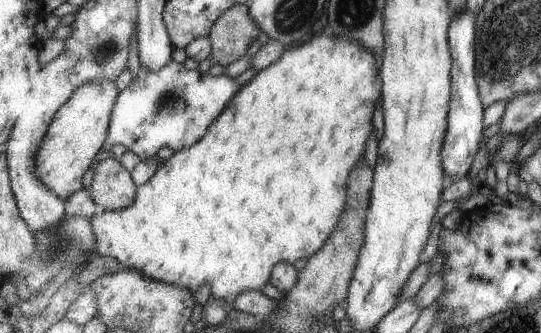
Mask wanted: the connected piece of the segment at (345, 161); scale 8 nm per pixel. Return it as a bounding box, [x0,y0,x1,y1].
[90,34,381,304]

